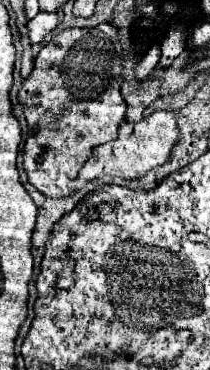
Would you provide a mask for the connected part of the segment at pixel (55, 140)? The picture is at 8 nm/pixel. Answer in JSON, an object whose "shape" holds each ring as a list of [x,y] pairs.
{"shape":[[[104,22],[104,24],[98,24],[98,26],[94,26],[94,28],[66,28],[66,30],[58,32],[48,44],[44,44],[44,48],[40,50],[40,54],[36,56],[36,60],[34,60],[34,70],[32,70],[32,74],[26,78],[24,86],[20,88],[18,100],[20,100],[20,104],[24,106],[24,116],[26,116],[26,122],[28,122],[28,138],[26,138],[24,150],[22,150],[22,154],[24,154],[24,170],[26,170],[26,174],[28,174],[28,182],[30,182],[38,192],[42,192],[42,194],[46,194],[46,196],[52,196],[52,198],[54,198],[54,196],[68,196],[68,194],[70,194],[70,182],[78,176],[82,164],[84,164],[86,158],[90,156],[90,152],[92,152],[90,148],[100,146],[100,144],[104,144],[104,142],[116,138],[118,126],[120,126],[120,122],[122,122],[124,116],[126,116],[126,100],[124,100],[124,96],[122,96],[122,92],[120,92],[122,82],[124,82],[124,80],[122,80],[122,58],[124,58],[124,48],[122,48],[122,42],[120,42],[120,30],[118,30],[112,22]]]}

